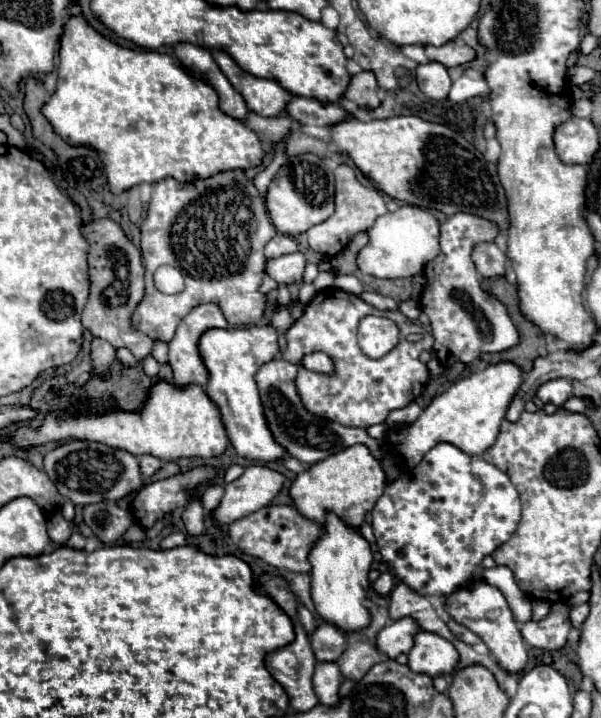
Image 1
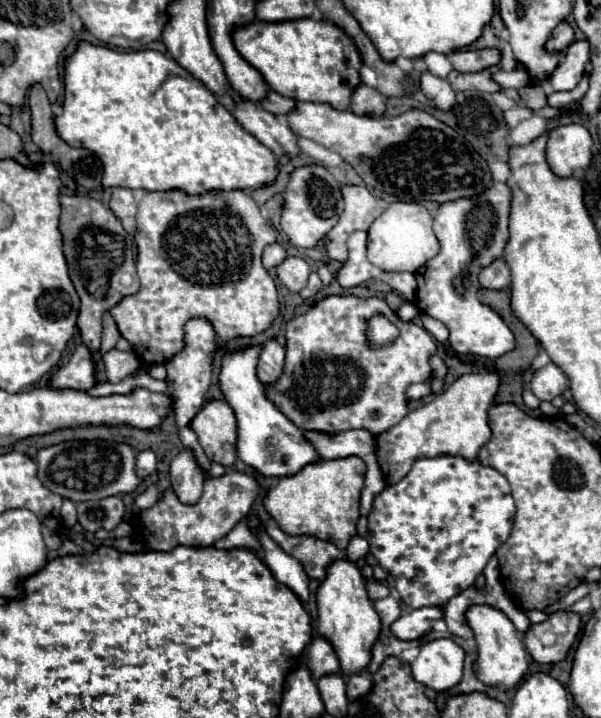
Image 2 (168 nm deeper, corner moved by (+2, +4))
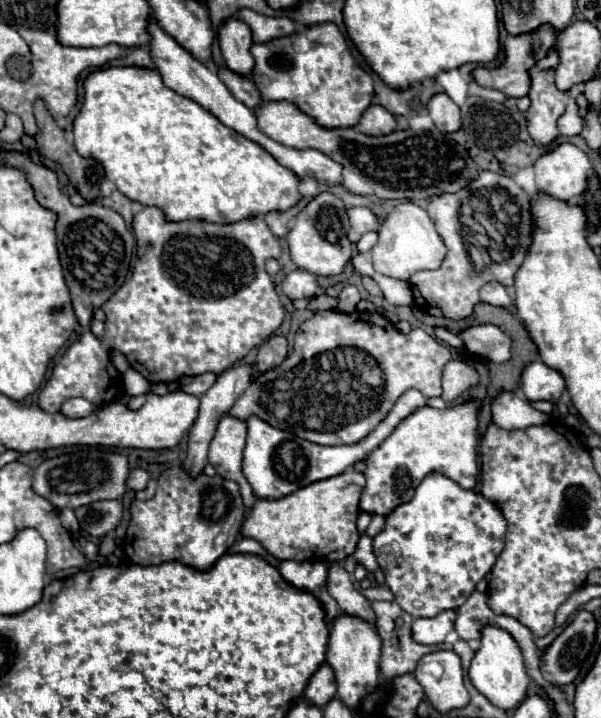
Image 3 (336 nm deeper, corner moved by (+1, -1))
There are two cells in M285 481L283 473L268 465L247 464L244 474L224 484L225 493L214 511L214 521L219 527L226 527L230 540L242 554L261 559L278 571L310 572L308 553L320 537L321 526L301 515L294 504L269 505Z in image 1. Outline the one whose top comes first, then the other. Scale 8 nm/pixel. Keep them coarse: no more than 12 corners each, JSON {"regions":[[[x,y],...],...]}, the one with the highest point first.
{"regions":[[[247,464],[224,484],[214,521],[227,527],[267,507],[285,481],[268,465]],[[294,504],[230,523],[242,554],[278,571],[311,571],[321,526]]]}

